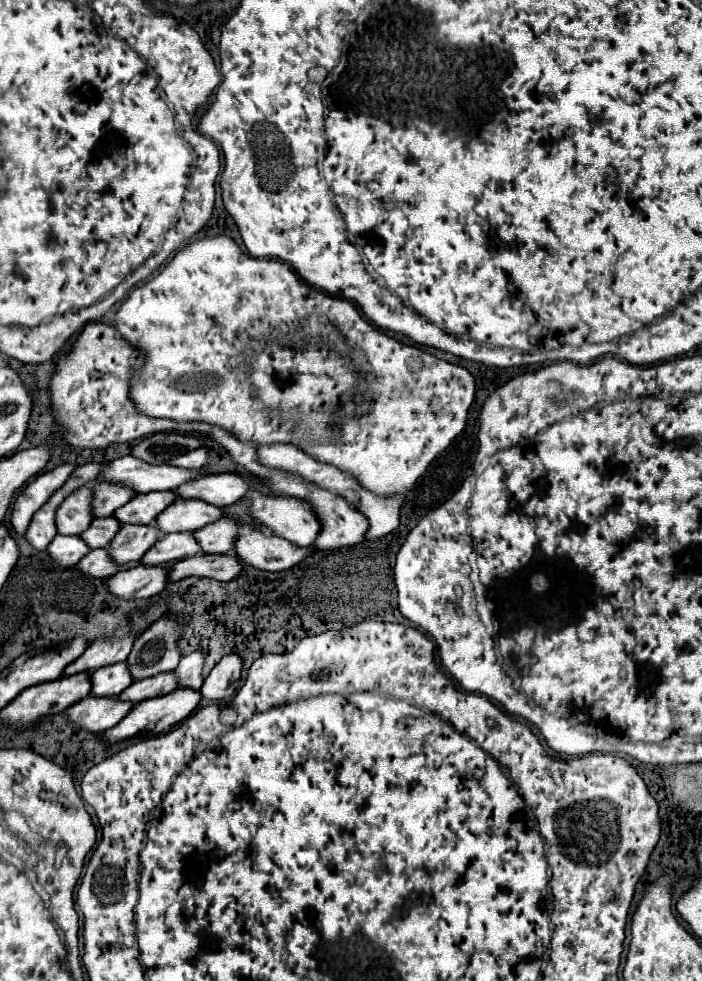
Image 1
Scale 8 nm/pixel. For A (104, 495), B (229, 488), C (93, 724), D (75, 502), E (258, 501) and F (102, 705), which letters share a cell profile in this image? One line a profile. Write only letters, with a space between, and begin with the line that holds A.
A
B
C F
D
E

